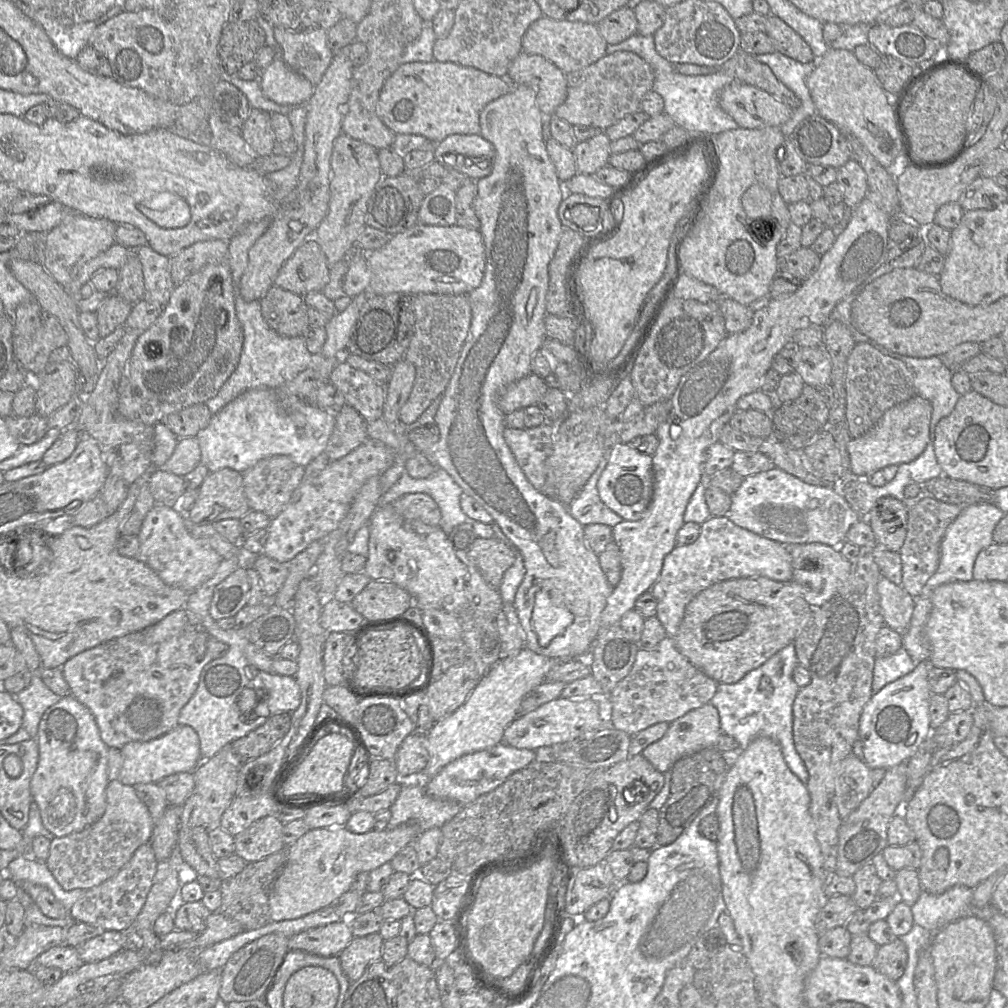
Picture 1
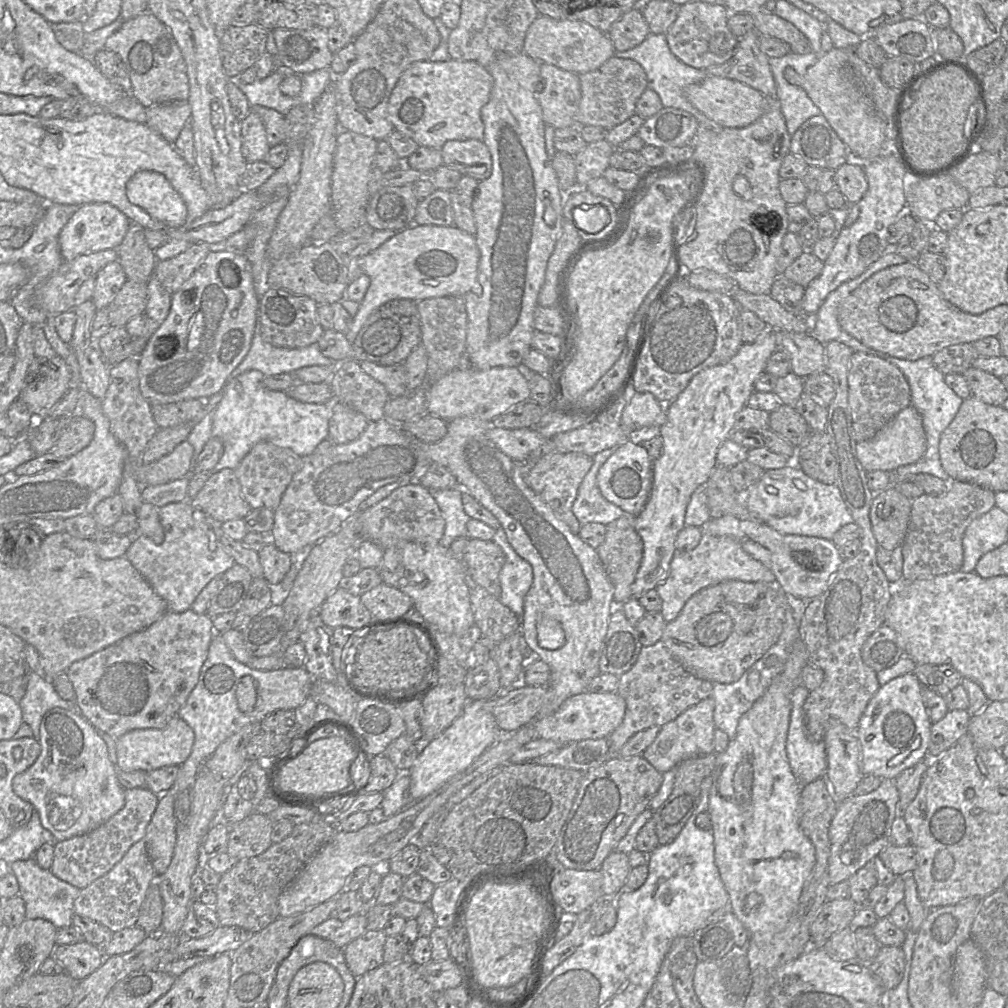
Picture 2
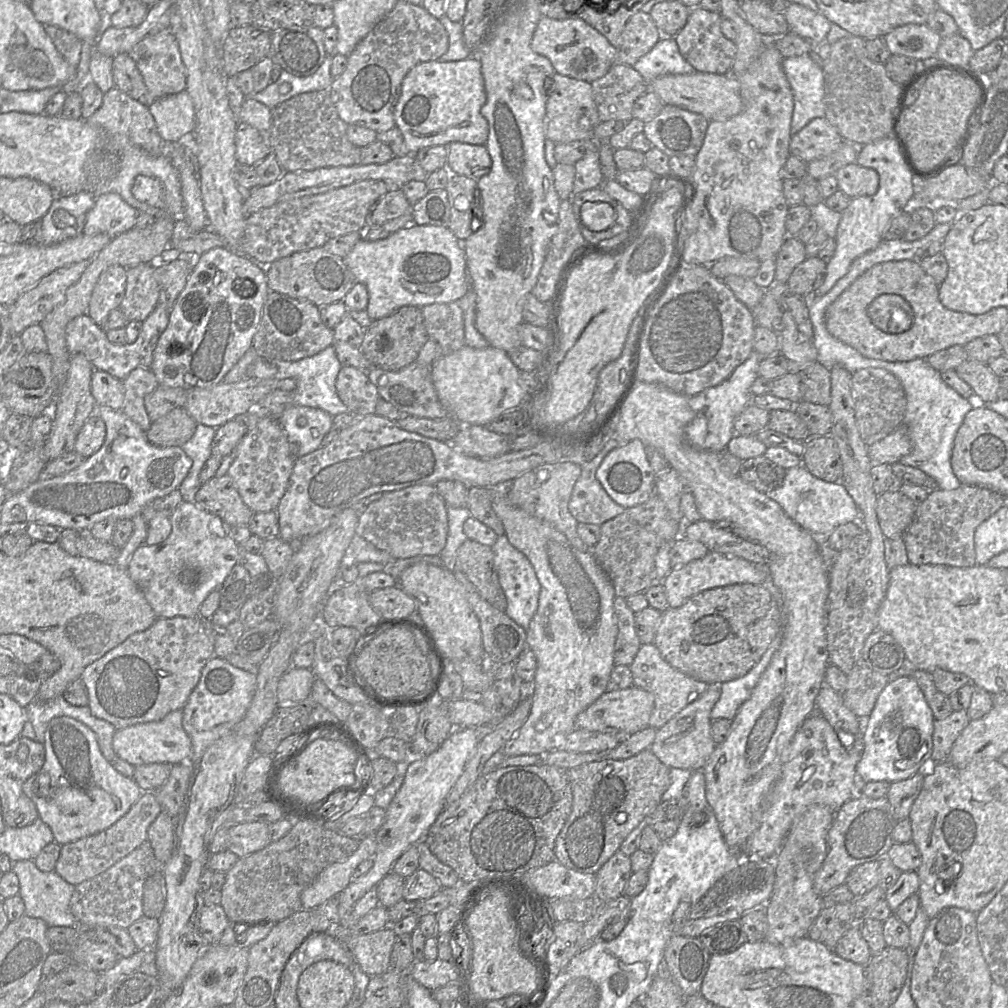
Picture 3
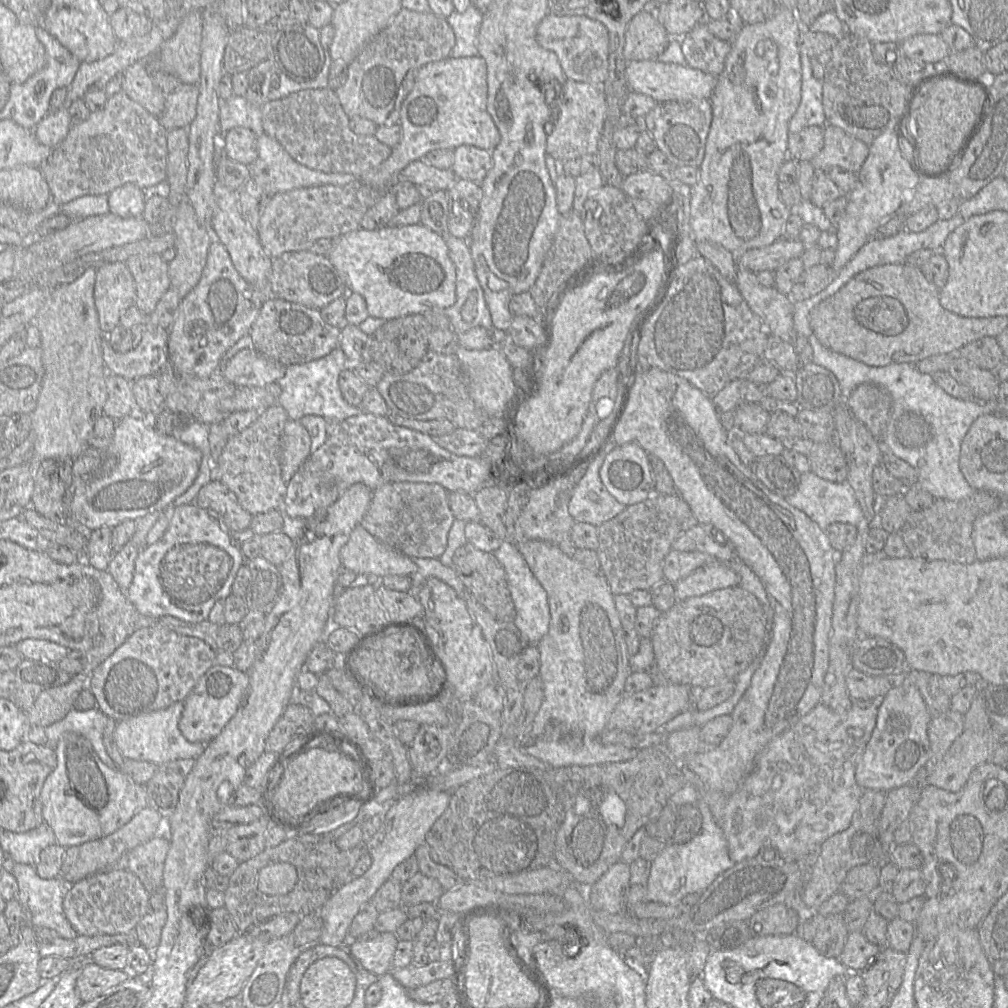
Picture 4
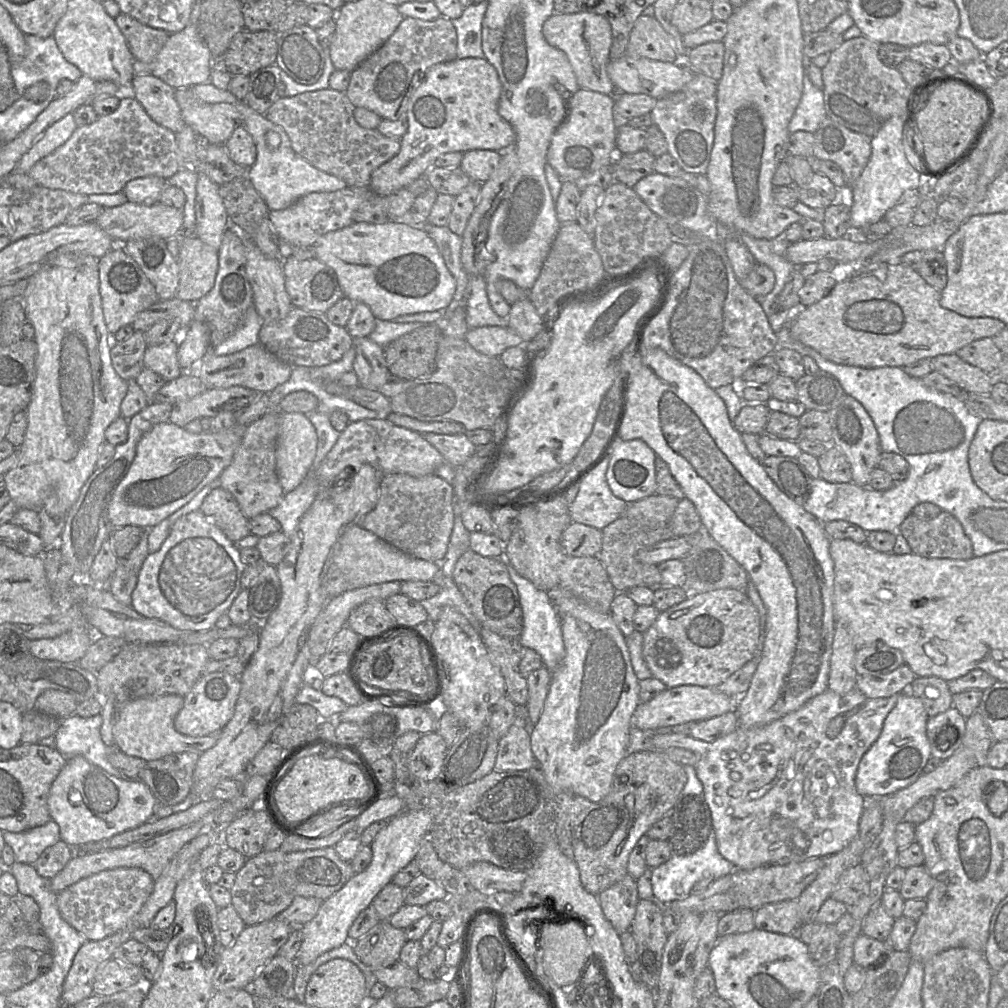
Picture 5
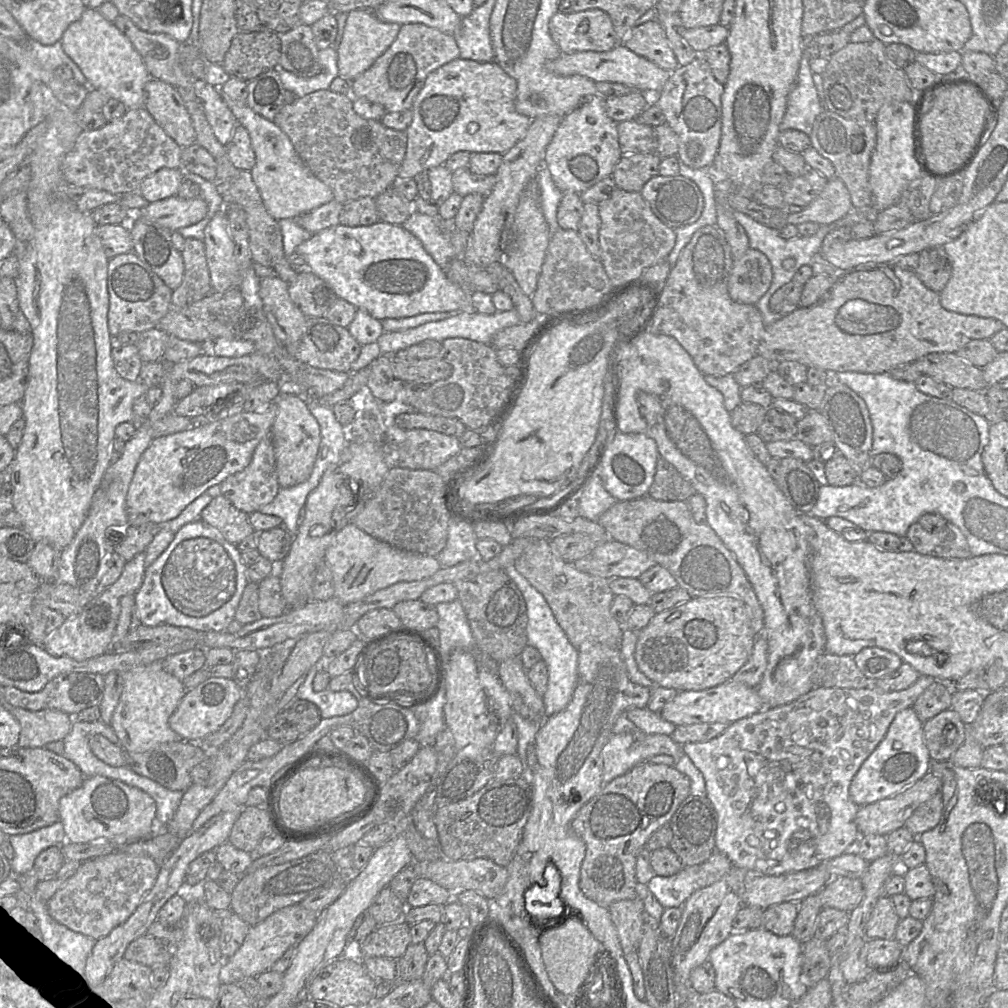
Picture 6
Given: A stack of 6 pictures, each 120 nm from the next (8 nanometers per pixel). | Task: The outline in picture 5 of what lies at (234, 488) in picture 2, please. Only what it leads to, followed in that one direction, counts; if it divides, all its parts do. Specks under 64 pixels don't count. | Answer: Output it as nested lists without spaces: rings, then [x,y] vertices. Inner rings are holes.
[[[222,487],[213,489],[205,497],[200,511],[233,543],[251,533],[250,520],[243,514],[234,496]]]

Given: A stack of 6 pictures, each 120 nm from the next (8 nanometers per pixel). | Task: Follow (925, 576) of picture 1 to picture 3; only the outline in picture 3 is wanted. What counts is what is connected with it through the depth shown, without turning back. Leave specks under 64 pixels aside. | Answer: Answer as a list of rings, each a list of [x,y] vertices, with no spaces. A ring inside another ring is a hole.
[[[960,485],[954,490],[934,488],[928,497],[917,505],[911,524],[902,536],[908,563],[912,565],[949,565],[953,567],[972,567],[976,565],[974,533],[976,528],[1004,506],[1004,497],[984,486]]]

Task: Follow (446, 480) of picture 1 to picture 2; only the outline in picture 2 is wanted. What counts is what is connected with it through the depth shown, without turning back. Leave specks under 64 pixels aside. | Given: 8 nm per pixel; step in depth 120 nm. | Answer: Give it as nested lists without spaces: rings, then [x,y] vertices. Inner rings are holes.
[[[455,487],[446,490],[428,489],[437,502],[445,520],[445,529],[439,543],[446,548],[461,536],[467,536],[466,524],[470,517],[465,513],[462,504],[463,489]]]

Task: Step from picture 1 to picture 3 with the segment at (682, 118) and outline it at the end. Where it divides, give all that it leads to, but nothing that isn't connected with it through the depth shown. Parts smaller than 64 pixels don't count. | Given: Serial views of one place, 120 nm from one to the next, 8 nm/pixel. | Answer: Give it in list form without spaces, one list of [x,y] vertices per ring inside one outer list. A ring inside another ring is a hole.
[[[662,35],[655,46],[639,58],[633,67],[650,83],[666,74],[691,74],[694,67],[681,55],[673,36]]]

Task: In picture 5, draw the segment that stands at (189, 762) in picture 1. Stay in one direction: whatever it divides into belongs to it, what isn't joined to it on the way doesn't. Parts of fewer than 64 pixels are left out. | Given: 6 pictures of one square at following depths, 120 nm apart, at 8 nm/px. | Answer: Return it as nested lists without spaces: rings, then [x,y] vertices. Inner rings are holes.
[[[175,694],[141,698],[122,705],[119,719],[113,729],[116,748],[128,756],[137,757],[146,762],[183,752],[203,753],[212,748],[219,740],[221,732],[203,737],[191,737],[175,730],[174,719],[183,705],[184,698]]]

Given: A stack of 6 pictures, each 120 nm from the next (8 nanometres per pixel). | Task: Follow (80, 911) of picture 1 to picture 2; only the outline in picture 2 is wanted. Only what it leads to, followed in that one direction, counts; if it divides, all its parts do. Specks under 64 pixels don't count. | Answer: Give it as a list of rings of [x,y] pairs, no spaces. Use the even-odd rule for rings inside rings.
[[[143,838],[132,845],[110,871],[80,891],[74,901],[74,913],[108,927],[113,933],[134,926],[147,889],[155,876]]]

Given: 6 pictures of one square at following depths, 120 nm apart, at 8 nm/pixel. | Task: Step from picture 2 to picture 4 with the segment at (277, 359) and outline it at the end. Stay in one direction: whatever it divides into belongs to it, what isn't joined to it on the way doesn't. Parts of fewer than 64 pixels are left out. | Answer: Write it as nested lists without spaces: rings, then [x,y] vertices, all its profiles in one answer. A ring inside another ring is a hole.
[[[339,347],[320,359],[305,364],[286,366],[285,375],[277,381],[282,389],[277,403],[285,409],[289,420],[297,421],[306,415],[317,415],[326,420],[342,422],[349,417],[367,413],[362,407],[355,407],[347,403],[342,396],[339,375],[346,368],[348,368],[348,361],[345,353]]]

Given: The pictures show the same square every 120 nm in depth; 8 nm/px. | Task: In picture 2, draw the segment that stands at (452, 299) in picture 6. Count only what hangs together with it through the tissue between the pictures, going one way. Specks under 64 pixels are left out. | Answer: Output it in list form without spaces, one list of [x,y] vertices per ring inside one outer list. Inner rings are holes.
[[[412,224],[396,232],[391,238],[375,250],[357,259],[352,270],[363,272],[370,278],[369,287],[359,303],[355,316],[352,317],[346,336],[354,340],[369,315],[379,306],[394,299],[420,301],[426,298],[442,296],[464,296],[475,285],[478,276],[480,250],[475,236],[455,225],[419,225]]]

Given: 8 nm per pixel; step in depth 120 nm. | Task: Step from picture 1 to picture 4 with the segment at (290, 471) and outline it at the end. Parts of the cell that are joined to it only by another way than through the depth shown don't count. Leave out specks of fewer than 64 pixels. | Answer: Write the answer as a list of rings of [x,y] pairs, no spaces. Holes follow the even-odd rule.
[[[279,404],[261,411],[252,425],[228,439],[217,462],[220,481],[236,495],[240,505],[251,516],[282,508],[287,484],[282,479],[281,454],[288,420],[285,409]]]

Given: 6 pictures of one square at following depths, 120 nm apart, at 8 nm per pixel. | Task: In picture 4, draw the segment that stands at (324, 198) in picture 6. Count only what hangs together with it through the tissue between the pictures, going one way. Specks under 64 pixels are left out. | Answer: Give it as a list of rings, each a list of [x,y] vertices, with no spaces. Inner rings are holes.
[[[182,84],[176,91],[166,95],[165,107],[159,117],[162,126],[167,131],[175,128],[187,128],[197,115],[198,96],[199,88],[196,84]],[[266,133],[257,137],[257,146],[258,157],[249,166],[250,178],[254,178],[260,186],[267,188],[269,193],[277,194],[299,188],[323,185],[344,186],[357,178],[352,174],[325,173],[310,169],[295,161],[276,139]]]

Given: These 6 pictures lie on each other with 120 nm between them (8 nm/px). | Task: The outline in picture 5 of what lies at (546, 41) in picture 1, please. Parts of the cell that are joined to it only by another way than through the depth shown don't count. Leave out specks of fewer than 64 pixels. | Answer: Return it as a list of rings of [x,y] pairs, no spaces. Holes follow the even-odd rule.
[[[592,12],[554,13],[543,23],[542,34],[549,45],[558,48],[566,54],[580,88],[607,95],[615,95],[616,97],[616,87],[606,70],[610,61],[610,48],[612,45],[612,28],[606,17]]]

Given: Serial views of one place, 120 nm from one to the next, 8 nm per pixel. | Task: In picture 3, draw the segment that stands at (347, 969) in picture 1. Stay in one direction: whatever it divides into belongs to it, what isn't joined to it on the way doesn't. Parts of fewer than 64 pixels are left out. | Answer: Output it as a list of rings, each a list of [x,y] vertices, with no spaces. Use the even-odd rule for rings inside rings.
[[[390,927],[347,938],[345,947],[349,950],[361,970],[369,976],[384,974],[390,969],[390,956],[396,934]]]

